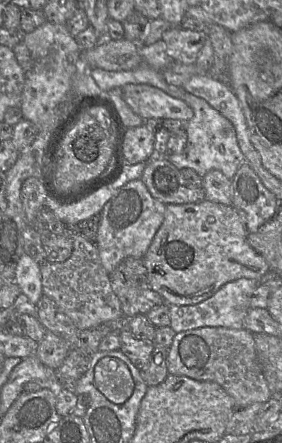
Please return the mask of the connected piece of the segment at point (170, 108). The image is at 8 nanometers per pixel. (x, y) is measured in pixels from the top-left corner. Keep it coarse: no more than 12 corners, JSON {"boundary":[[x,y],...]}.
{"boundary":[[127,84],[121,96],[143,120],[188,122],[193,110],[147,84]]}

